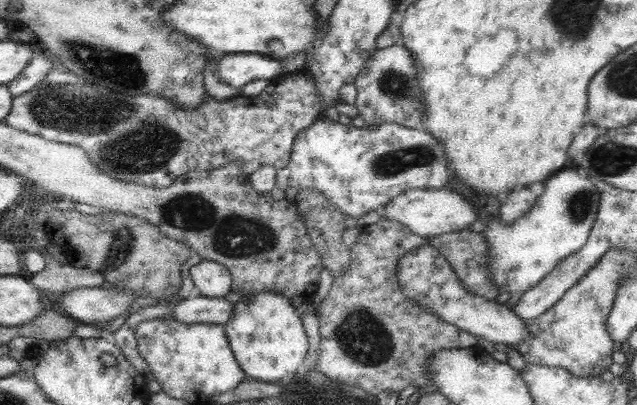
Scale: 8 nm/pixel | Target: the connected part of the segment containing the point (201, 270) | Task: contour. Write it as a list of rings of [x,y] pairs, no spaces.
[[[202,260],[190,269],[197,294],[208,298],[223,298],[232,287],[229,270],[220,263]]]

